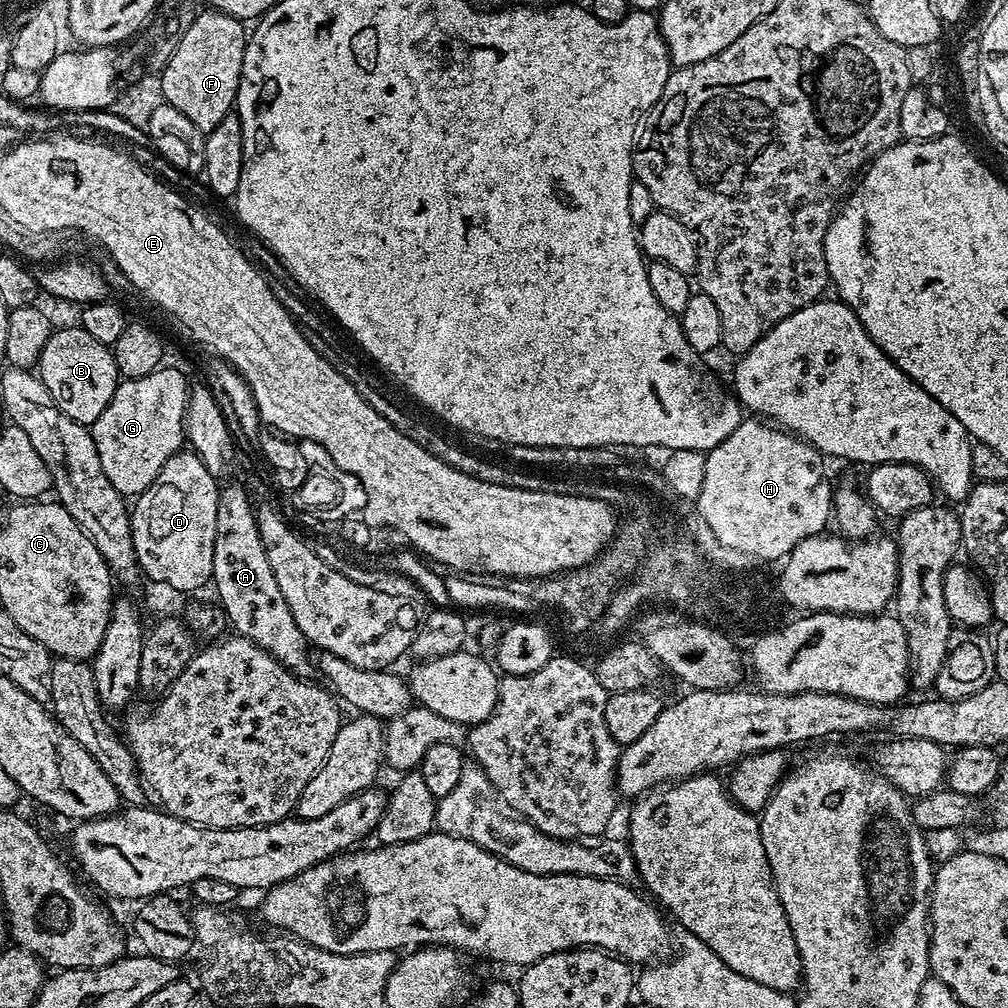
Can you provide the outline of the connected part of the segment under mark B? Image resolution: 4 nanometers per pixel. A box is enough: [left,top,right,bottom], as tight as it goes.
[38,326,121,426]

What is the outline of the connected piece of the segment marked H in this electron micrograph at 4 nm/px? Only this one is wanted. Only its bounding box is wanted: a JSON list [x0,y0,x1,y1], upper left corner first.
[694,418,834,562]

